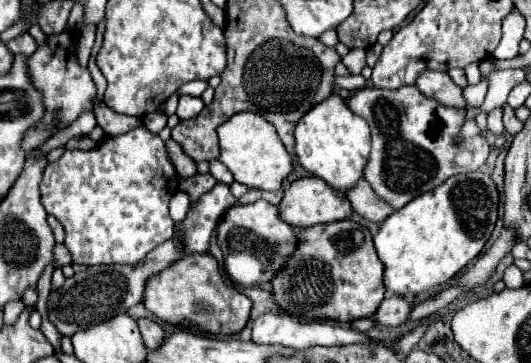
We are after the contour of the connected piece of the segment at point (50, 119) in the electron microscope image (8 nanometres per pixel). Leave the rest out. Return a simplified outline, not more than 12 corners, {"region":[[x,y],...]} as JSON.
{"region":[[68,33],[28,57],[44,117],[26,131],[28,153],[92,109],[96,85]]}

